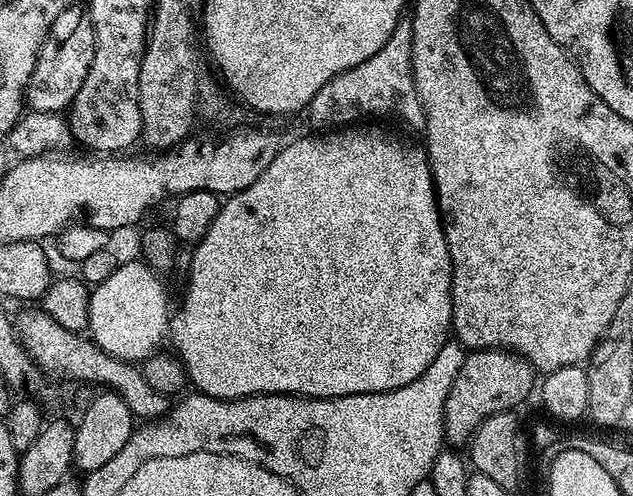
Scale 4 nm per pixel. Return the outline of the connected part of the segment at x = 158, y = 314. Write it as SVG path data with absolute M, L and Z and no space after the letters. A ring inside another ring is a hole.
M144 262L119 265L105 281L91 289L88 298L88 332L91 340L106 354L119 360L143 362L161 347L168 332L168 292L161 277Z

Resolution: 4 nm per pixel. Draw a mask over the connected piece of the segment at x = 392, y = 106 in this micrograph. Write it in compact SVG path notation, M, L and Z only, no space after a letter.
M401 19L396 29L390 34L386 46L378 50L366 62L346 70L342 74L332 76L306 109L306 117L316 130L332 130L337 126L348 126L359 116L392 116L399 122L408 114L408 104L412 95L417 92L416 83L412 77L412 21Z

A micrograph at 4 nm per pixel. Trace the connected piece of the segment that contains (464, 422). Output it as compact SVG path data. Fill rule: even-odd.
M503 348L469 351L462 362L462 370L458 370L458 378L454 378L454 386L450 386L446 400L444 434L447 443L452 446L467 445L486 418L499 412L519 409L519 404L531 392L533 395L537 384L538 373L531 362L514 352Z

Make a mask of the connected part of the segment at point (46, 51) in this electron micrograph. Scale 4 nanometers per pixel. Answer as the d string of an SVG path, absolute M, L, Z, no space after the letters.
M73 6L62 10L62 14L54 18L52 29L48 31L48 37L36 59L34 74L30 74L26 89L27 107L34 112L63 113L78 94L82 82L86 82L86 74L90 70L90 62L94 62L95 53L94 26L87 7Z

